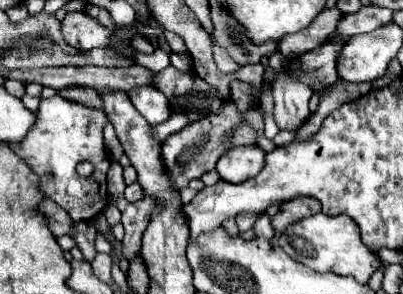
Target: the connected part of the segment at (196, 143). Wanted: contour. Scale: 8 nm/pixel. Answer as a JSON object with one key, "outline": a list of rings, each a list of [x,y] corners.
{"outline":[[[237,81],[231,89],[231,101],[225,103],[225,109],[221,109],[221,113],[213,113],[213,117],[207,117],[205,121],[197,121],[197,125],[187,125],[185,129],[171,135],[163,143],[161,161],[163,161],[169,181],[173,183],[177,191],[187,187],[191,179],[201,177],[203,173],[215,169],[215,163],[221,157],[221,141],[225,141],[225,133],[229,133],[229,129],[233,129],[237,121],[243,121],[245,111],[251,107],[251,103],[253,103],[251,91],[247,89],[245,83]]]}

